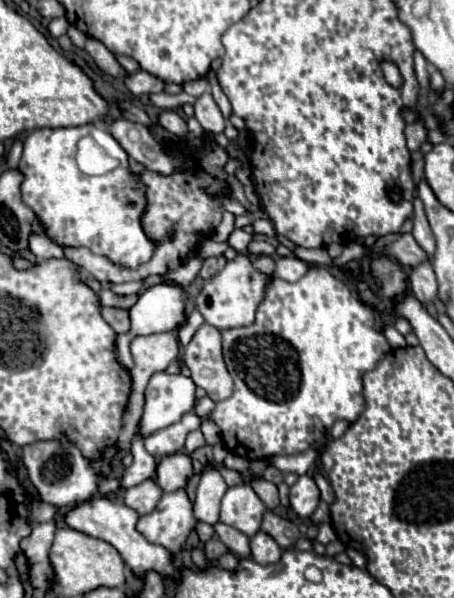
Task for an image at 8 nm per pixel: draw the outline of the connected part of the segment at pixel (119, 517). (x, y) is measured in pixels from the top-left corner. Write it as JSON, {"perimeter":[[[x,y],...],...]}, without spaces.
{"perimeter":[[[93,495],[89,501],[83,501],[83,503],[75,505],[71,511],[67,511],[67,515],[63,519],[71,529],[77,529],[81,533],[87,533],[91,537],[97,537],[97,539],[111,543],[121,553],[121,557],[131,567],[131,571],[137,573],[139,577],[143,577],[149,569],[155,569],[163,577],[175,575],[169,553],[161,545],[153,545],[141,533],[137,533],[135,523],[139,519],[139,514],[135,509],[129,509],[127,505],[115,505],[113,501],[109,501],[101,495]]]}

